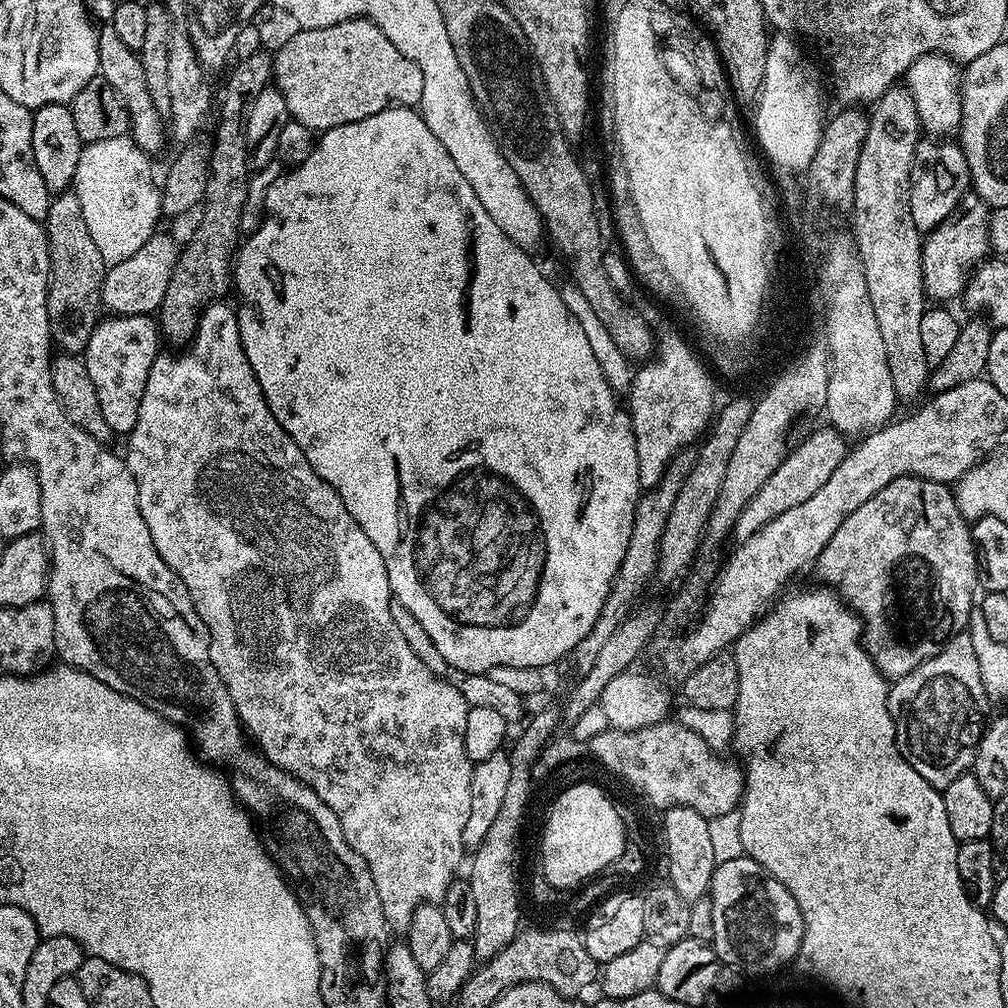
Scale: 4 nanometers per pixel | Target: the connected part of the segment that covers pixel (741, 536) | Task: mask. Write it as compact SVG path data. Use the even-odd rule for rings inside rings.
M823 426L817 432L806 437L796 449L793 447L781 462L770 478L766 478L761 488L752 498L734 522L731 530L731 539L741 542L748 538L754 538L766 522L778 518L778 514L785 513L793 506L799 506L801 502L807 502L822 485L830 479L830 474L838 470L838 466L848 457L850 451L849 441L831 426Z

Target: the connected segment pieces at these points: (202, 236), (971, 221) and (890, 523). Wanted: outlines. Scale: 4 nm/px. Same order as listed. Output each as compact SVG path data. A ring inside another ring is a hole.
M261 50L258 54L252 55L251 58L236 60L235 63L231 65L231 68L232 73L229 74L228 78L224 82L224 93L222 93L221 96L219 93L218 96L218 112L220 108L220 117L216 120L216 141L214 141L213 144L210 144L210 155L208 157L208 181L206 182L206 190L204 191L202 207L199 209L199 212L201 211L200 225L197 226L196 233L192 236L192 241L190 241L188 245L185 243L183 247L181 247L180 257L174 266L174 274L170 278L170 286L166 286L166 298L162 298L162 302L158 309L158 327L161 337L163 337L167 343L169 340L172 344L180 344L179 346L187 345L189 341L191 341L192 337L196 335L196 323L200 320L202 309L213 302L219 301L221 298L227 297L224 295L226 295L227 292L229 295L230 289L234 284L234 249L237 247L238 241L241 239L240 219L244 216L244 203L248 200L248 175L250 175L250 169L246 162L246 118L248 117L250 106L254 106L254 98L258 98L258 94L262 94L262 90L269 87L270 81L273 79L274 56L271 51L268 52L268 50Z
M965 195L959 208L951 212L937 228L927 233L923 241L922 270L924 271L924 290L932 302L948 302L961 295L970 273L976 265L989 255L988 217L990 209L979 196Z
M903 476L892 480L890 486L878 490L878 494L874 494L874 498L862 502L862 506L858 506L858 510L854 510L854 514L850 514L850 518L846 518L846 522L842 522L842 526L838 526L838 530L834 530L834 538L830 538L830 542L826 542L822 554L815 562L814 571L820 575L819 583L821 585L833 589L841 601L859 615L864 648L874 662L874 666L889 682L910 674L915 668L922 666L922 662L934 658L934 654L943 650L947 640L951 640L959 632L965 631L972 619L974 601L978 596L976 547L972 541L969 521L965 520L956 505L953 489L947 484L939 484L933 480L920 480L917 476Z

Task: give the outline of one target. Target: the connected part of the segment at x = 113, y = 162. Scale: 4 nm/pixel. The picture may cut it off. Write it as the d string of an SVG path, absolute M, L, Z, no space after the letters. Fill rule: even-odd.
M131 135L118 138L106 138L106 142L84 144L82 154L78 158L76 183L74 191L78 202L82 202L82 215L86 218L86 226L90 229L90 238L94 238L94 246L98 246L98 254L102 254L105 265L111 266L130 258L157 231L160 210L161 189L152 181L152 168L148 165L149 157L134 143Z

